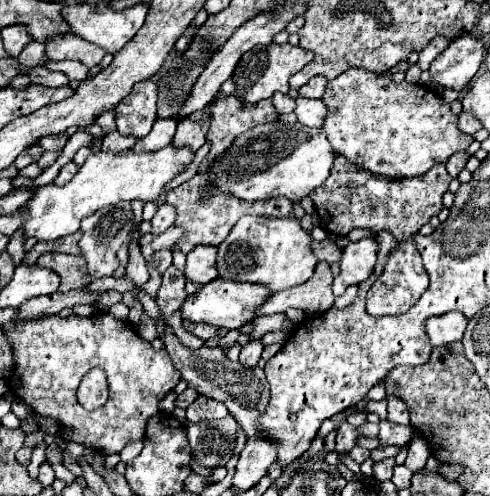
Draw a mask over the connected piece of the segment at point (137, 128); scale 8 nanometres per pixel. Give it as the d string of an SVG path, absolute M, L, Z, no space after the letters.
M144 80L116 108L116 126L124 136L144 138L156 122L158 82Z

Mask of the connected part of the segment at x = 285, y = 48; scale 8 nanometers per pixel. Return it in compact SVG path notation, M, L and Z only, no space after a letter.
M268 44L268 46L254 46L252 50L248 50L236 70L234 70L234 84L236 84L236 90L234 90L234 96L242 98L244 102L258 102L262 98L272 98L274 92L282 92L282 94L288 94L290 86L288 86L288 80L292 74L296 74L298 70L302 70L310 60L314 58L312 52L300 48L300 46L292 46L292 44Z

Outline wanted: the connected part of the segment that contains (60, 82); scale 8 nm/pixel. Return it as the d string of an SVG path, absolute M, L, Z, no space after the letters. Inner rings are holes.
M32 68L32 72L28 72L28 76L32 78L34 84L42 84L42 86L50 86L50 88L60 88L60 86L66 86L70 80L64 72L50 72L48 68ZM42 78L42 80L38 80Z

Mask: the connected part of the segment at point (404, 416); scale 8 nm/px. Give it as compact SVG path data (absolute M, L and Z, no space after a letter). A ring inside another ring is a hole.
M388 396L388 422L392 422L392 424L410 424L408 406L396 396Z

